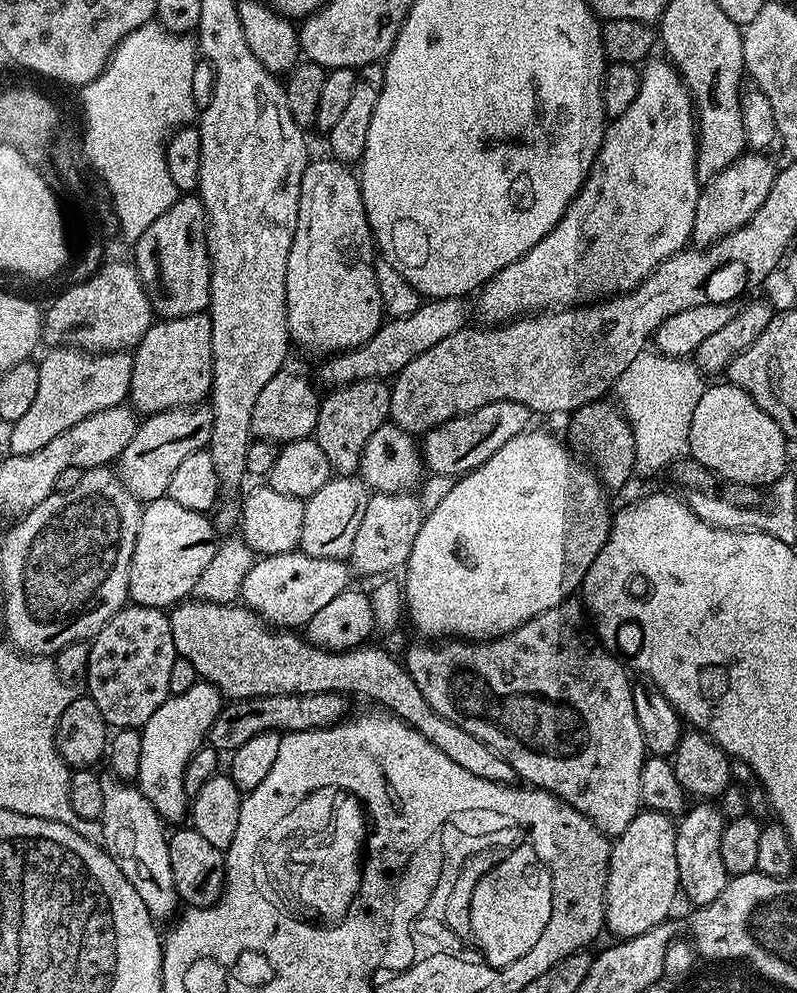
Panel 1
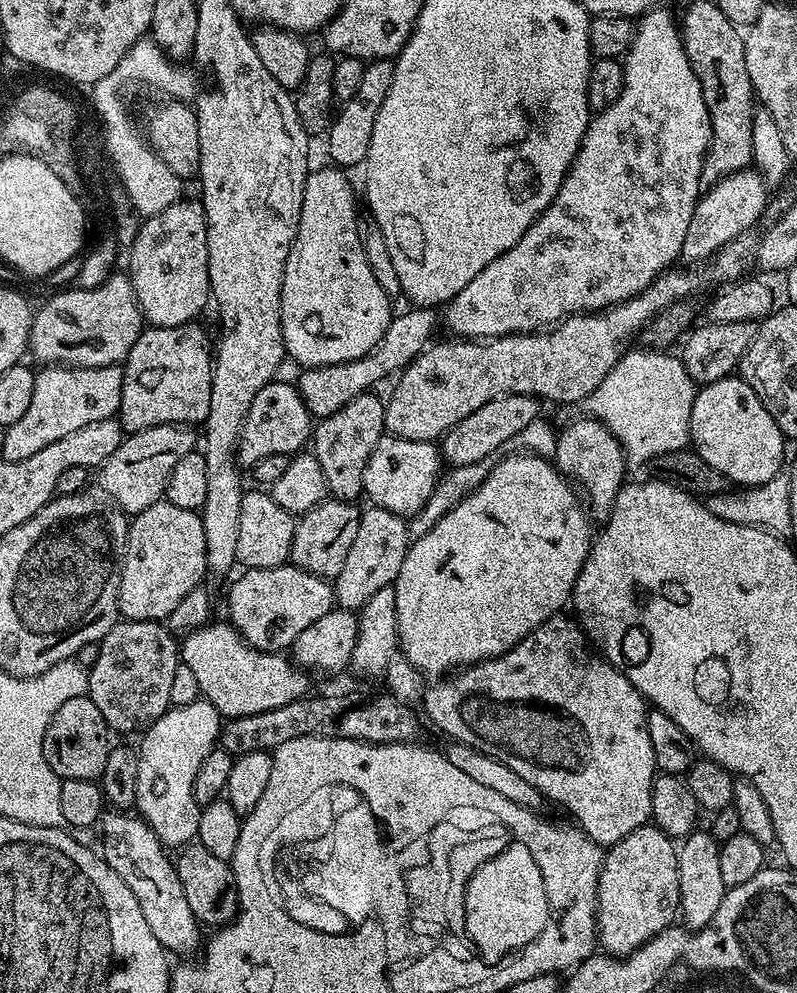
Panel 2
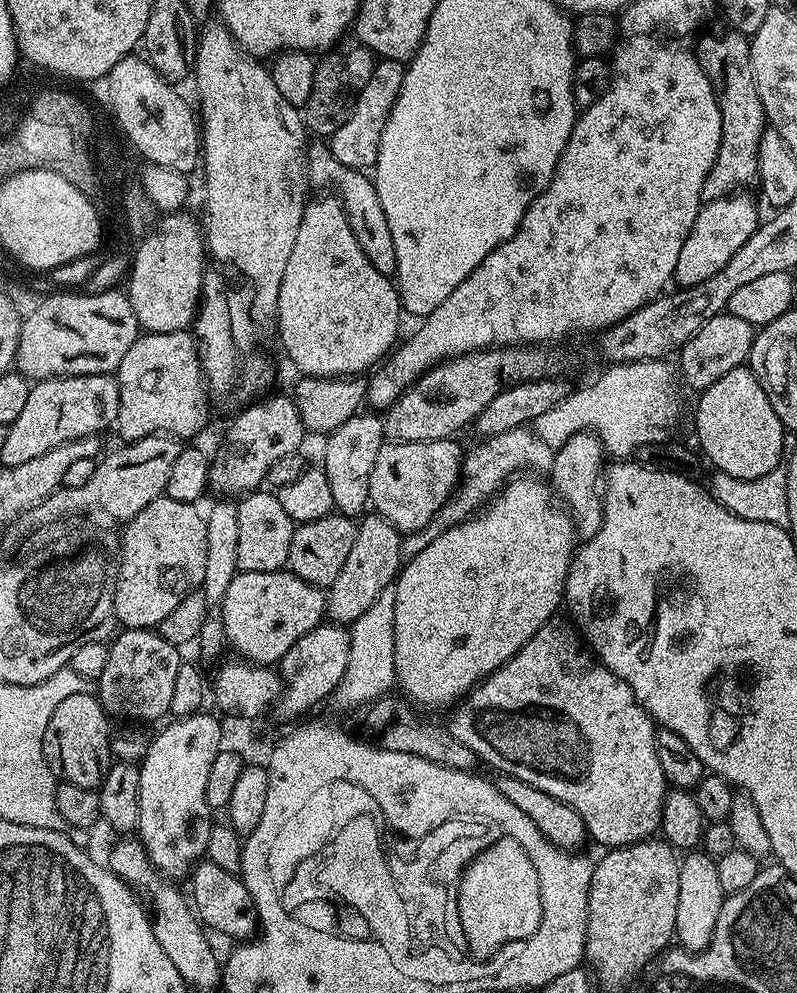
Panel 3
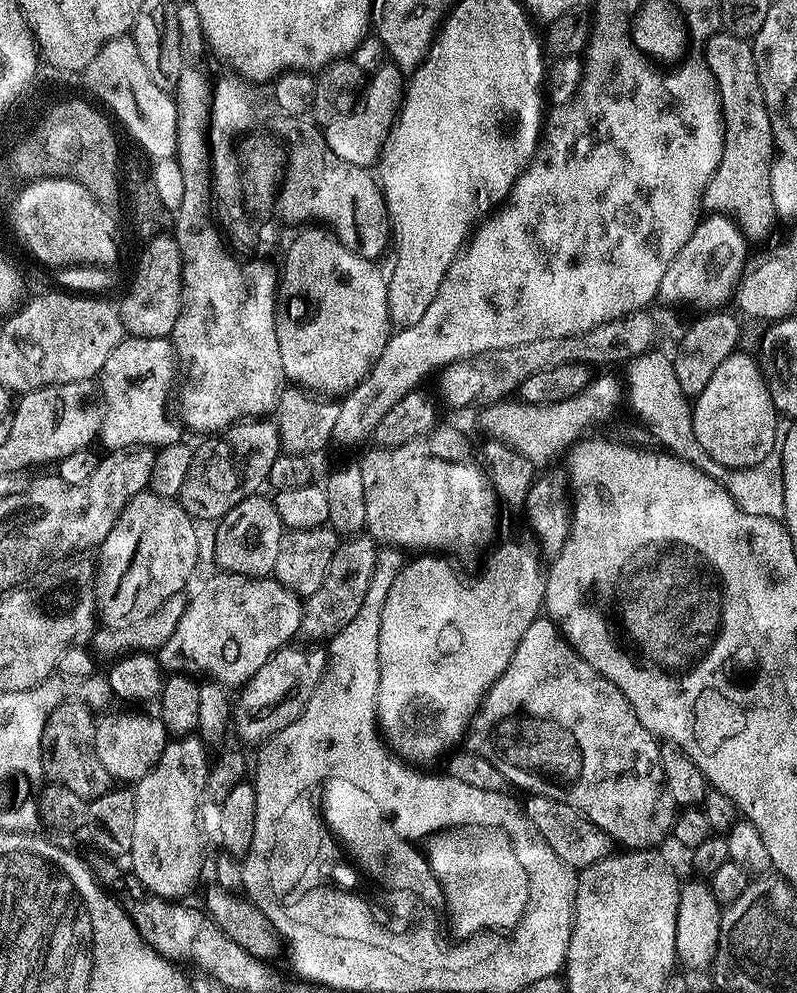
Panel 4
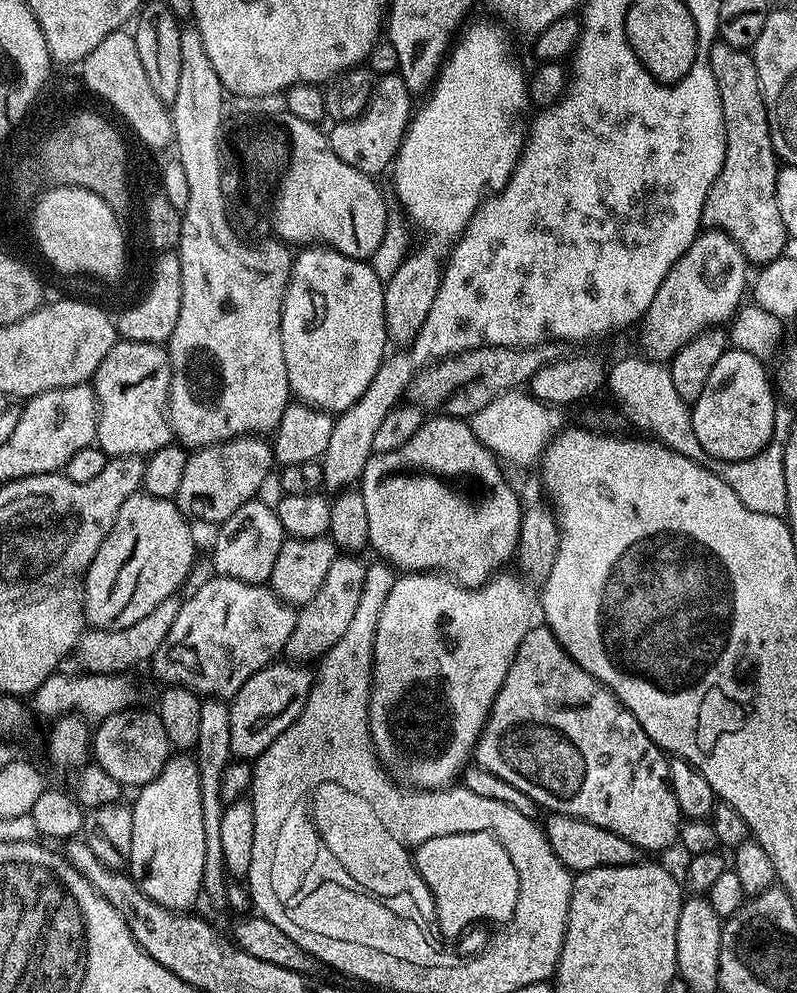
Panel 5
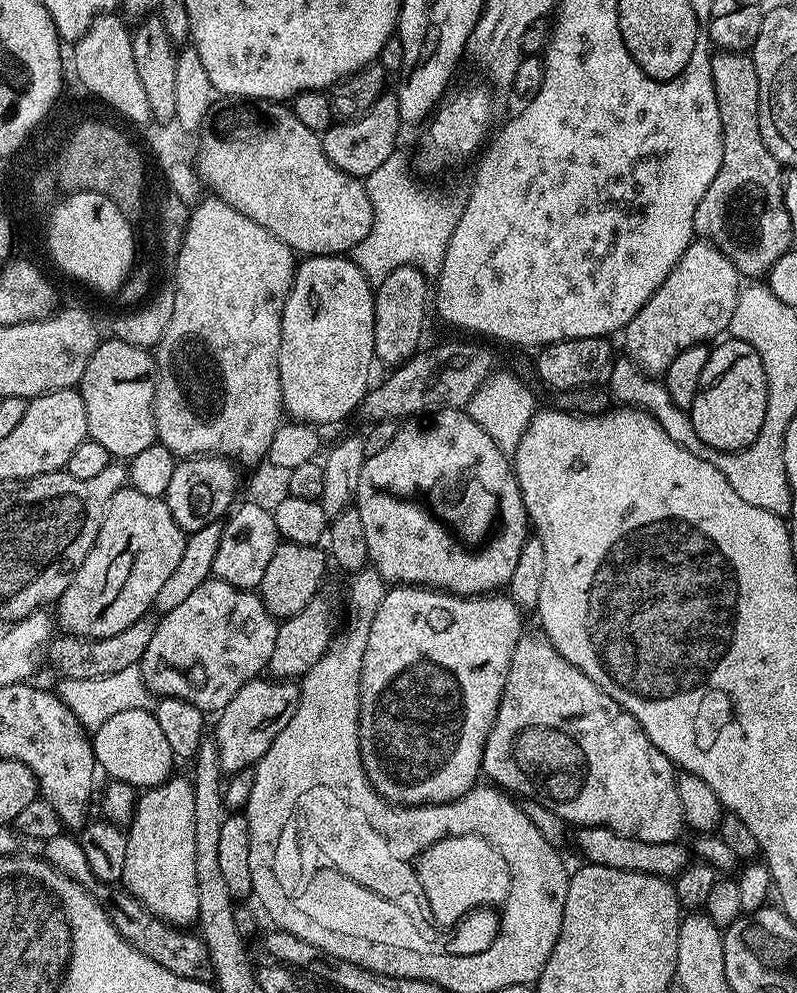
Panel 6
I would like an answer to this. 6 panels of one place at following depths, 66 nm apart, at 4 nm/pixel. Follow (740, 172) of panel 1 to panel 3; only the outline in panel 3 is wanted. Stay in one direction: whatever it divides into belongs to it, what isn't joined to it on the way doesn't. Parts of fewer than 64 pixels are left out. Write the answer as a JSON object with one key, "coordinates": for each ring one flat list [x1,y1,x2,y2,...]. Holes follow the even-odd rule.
{"coordinates":[[729,194,719,196,716,200,707,201,701,207,698,218,694,218,694,226,690,226,690,234,686,234,686,242,682,242,682,250,678,254,678,266,674,277,680,288,693,288,698,282,706,282,706,278,714,278,734,258,738,250,754,234,761,223,762,216,756,213,756,204,748,194]]}

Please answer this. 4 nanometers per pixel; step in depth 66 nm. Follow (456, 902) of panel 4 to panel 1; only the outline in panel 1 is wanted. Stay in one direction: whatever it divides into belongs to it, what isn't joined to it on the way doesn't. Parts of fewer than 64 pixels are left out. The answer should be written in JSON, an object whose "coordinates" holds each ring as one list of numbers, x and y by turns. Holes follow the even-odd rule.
{"coordinates":[[517,844,470,889,470,895,472,909,468,912,468,924,473,938,480,943,478,948,484,961,491,968,499,970,510,966,510,962,518,962,542,938,542,930,550,922,552,879,531,844]]}

